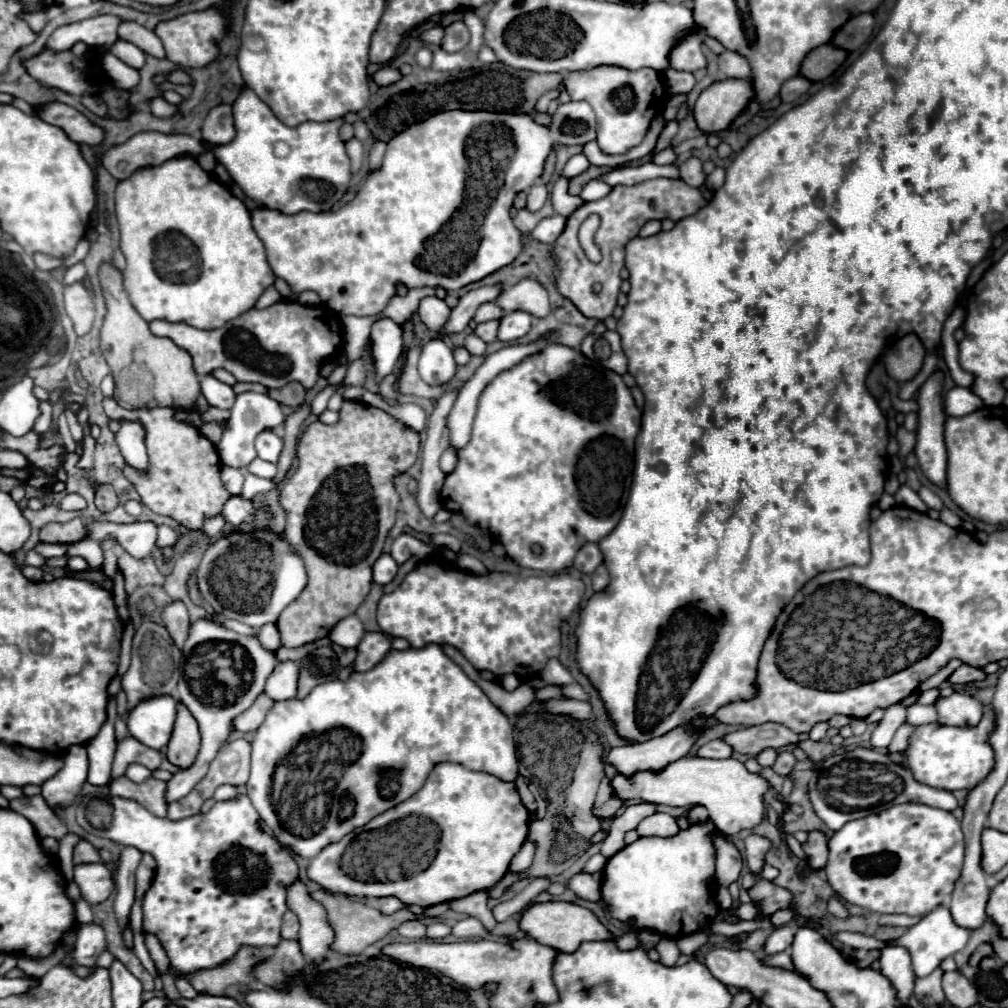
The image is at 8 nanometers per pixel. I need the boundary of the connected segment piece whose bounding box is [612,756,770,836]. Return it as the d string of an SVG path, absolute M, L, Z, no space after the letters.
M680 758L672 764L668 764L660 774L652 772L638 772L634 778L626 778L622 774L616 774L612 780L612 786L616 790L616 796L626 798L642 798L652 804L666 804L666 806L706 806L710 820L714 826L726 834L738 834L740 830L752 830L756 828L764 816L764 794L770 788L770 782L760 776L746 770L746 766L736 758L726 760L708 760L708 758Z

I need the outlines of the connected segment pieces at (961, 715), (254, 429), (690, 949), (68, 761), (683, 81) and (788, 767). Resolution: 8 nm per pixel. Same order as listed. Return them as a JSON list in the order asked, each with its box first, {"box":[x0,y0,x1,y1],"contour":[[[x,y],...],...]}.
[{"box":[934,692,984,726],"contour":[[[952,692],[946,698],[940,696],[934,706],[938,712],[938,722],[948,726],[976,726],[984,712],[984,704],[970,694],[960,692]]]},{"box":[218,392,284,468],"contour":[[[244,392],[236,396],[236,402],[232,406],[232,416],[228,420],[228,430],[224,432],[218,452],[220,460],[226,466],[232,468],[246,468],[254,458],[256,458],[256,448],[254,448],[254,438],[264,430],[264,428],[274,428],[284,422],[284,410],[282,404],[268,398],[266,394],[256,394],[256,392]]]},{"box":[678,932,708,954],"contour":[[[694,932],[694,934],[690,934],[690,936],[682,936],[682,938],[678,938],[678,948],[680,948],[680,952],[682,954],[694,954],[700,946],[704,946],[708,942],[708,934],[704,934],[704,932]]]},{"box":[42,746,88,808],"contour":[[[72,746],[66,750],[64,768],[42,784],[42,796],[52,808],[68,806],[82,790],[88,776],[88,756],[84,746]]]},{"box":[662,68,696,94],"contour":[[[666,68],[662,72],[666,84],[668,84],[668,90],[672,94],[688,94],[694,84],[696,84],[696,78],[692,72],[678,72],[678,70],[672,70],[672,68]]]},{"box":[772,752,796,776],"contour":[[[780,752],[780,754],[778,754],[778,760],[776,760],[776,764],[774,764],[772,768],[774,768],[778,774],[788,776],[788,774],[792,772],[794,764],[796,764],[796,758],[794,758],[790,752]]]}]

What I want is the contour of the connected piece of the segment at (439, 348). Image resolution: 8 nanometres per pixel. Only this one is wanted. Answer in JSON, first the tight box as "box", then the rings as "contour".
{"box":[418,338,456,386],"contour":[[[432,338],[422,346],[418,372],[430,386],[442,386],[454,378],[456,362],[442,338]]]}

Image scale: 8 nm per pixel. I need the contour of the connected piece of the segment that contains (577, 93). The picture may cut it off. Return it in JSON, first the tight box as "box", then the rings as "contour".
{"box":[564,66,666,154],"contour":[[[598,66],[598,68],[590,68],[590,70],[582,70],[582,72],[568,72],[564,86],[568,90],[568,94],[572,96],[572,100],[586,100],[594,112],[596,112],[596,120],[598,120],[598,146],[602,152],[606,154],[622,154],[634,146],[638,146],[646,132],[648,126],[652,122],[652,118],[660,112],[660,106],[666,104],[666,88],[662,84],[660,72],[652,70],[652,68],[640,68],[640,70],[626,70],[626,68],[618,68],[618,66]]]}

